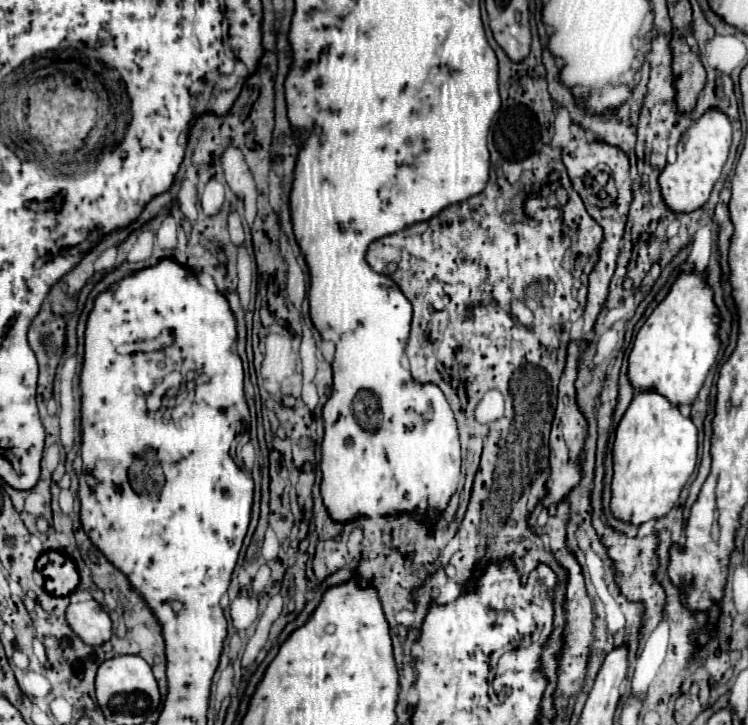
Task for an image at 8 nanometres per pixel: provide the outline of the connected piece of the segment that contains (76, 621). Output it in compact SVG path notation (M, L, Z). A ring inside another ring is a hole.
M96 600L70 604L66 620L70 628L90 646L102 646L112 636L112 620Z

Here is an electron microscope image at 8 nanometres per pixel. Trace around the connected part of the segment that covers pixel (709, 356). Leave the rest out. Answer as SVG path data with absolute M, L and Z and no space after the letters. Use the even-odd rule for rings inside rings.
M680 274L680 278L674 282L668 296L654 308L650 318L642 324L642 328L636 334L634 348L628 356L628 380L634 386L634 390L656 390L658 394L664 394L670 402L676 402L676 406L692 404L698 396L698 390L702 388L712 364L716 362L720 340L716 336L718 332L718 314L716 304L712 298L712 290L706 286L704 274Z

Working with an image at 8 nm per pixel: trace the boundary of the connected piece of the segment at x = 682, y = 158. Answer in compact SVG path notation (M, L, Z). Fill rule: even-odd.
M718 110L706 112L694 126L690 126L682 134L680 144L678 144L676 162L668 164L660 172L660 178L658 178L662 198L672 212L686 214L686 212L694 212L706 204L706 200L710 198L710 192L712 192L712 188L714 188L716 180L720 178L720 172L726 164L730 140L732 140L730 120L726 114L722 114Z

